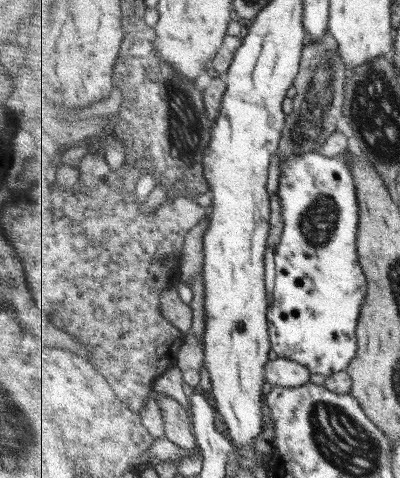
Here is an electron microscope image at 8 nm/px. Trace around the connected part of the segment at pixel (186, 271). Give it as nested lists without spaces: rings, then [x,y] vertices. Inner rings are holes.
[[[210,214],[187,234],[181,255],[180,274],[182,283],[191,287],[191,282],[204,271],[204,235],[210,226]]]

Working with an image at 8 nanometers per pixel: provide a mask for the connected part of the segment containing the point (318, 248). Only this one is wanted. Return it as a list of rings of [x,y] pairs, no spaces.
[[[309,152],[309,154],[303,154],[303,156],[291,156],[283,164],[282,176],[279,178],[277,190],[278,196],[282,200],[282,206],[284,206],[285,229],[278,248],[274,250],[276,253],[276,288],[273,290],[273,304],[270,305],[268,311],[272,350],[278,357],[294,360],[303,366],[307,366],[312,374],[325,375],[326,377],[345,371],[346,368],[349,368],[350,362],[357,356],[358,322],[361,319],[365,298],[367,298],[368,281],[362,264],[358,260],[358,226],[360,225],[362,208],[359,207],[357,185],[355,185],[355,178],[353,178],[353,173],[351,173],[349,162],[353,162],[353,159],[349,159],[346,153],[331,157],[321,152]]]

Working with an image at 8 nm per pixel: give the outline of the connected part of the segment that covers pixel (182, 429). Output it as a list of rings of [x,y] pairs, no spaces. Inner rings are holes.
[[[159,396],[159,406],[164,421],[165,436],[183,450],[195,450],[197,438],[191,432],[189,412],[178,400],[171,396]]]

